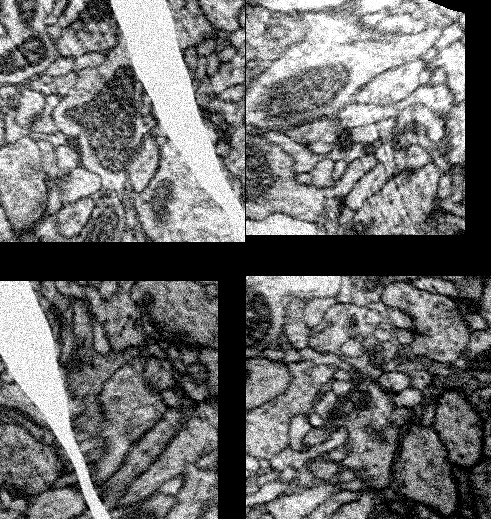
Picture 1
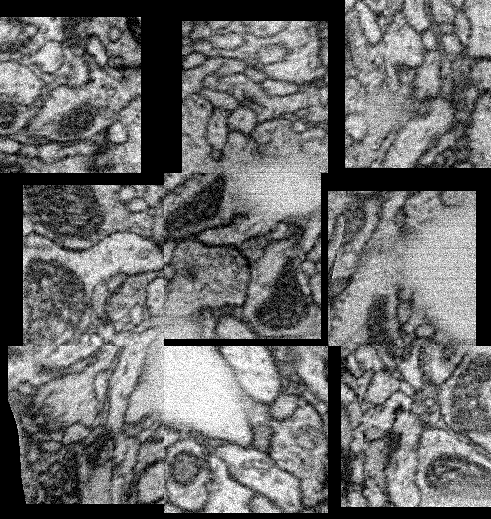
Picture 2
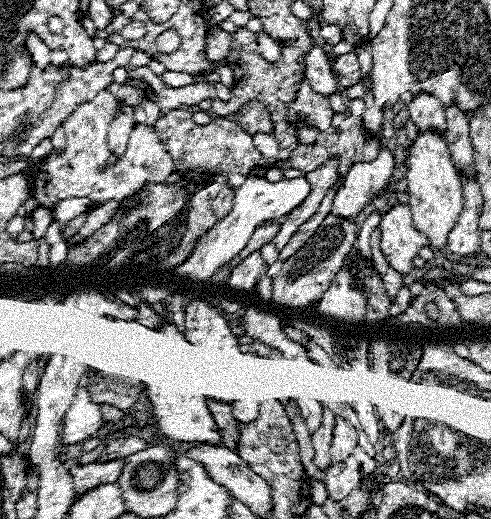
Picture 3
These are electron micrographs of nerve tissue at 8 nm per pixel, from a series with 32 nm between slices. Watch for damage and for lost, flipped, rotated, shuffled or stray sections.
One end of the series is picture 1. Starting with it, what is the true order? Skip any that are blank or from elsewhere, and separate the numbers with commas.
1, 2, 3

